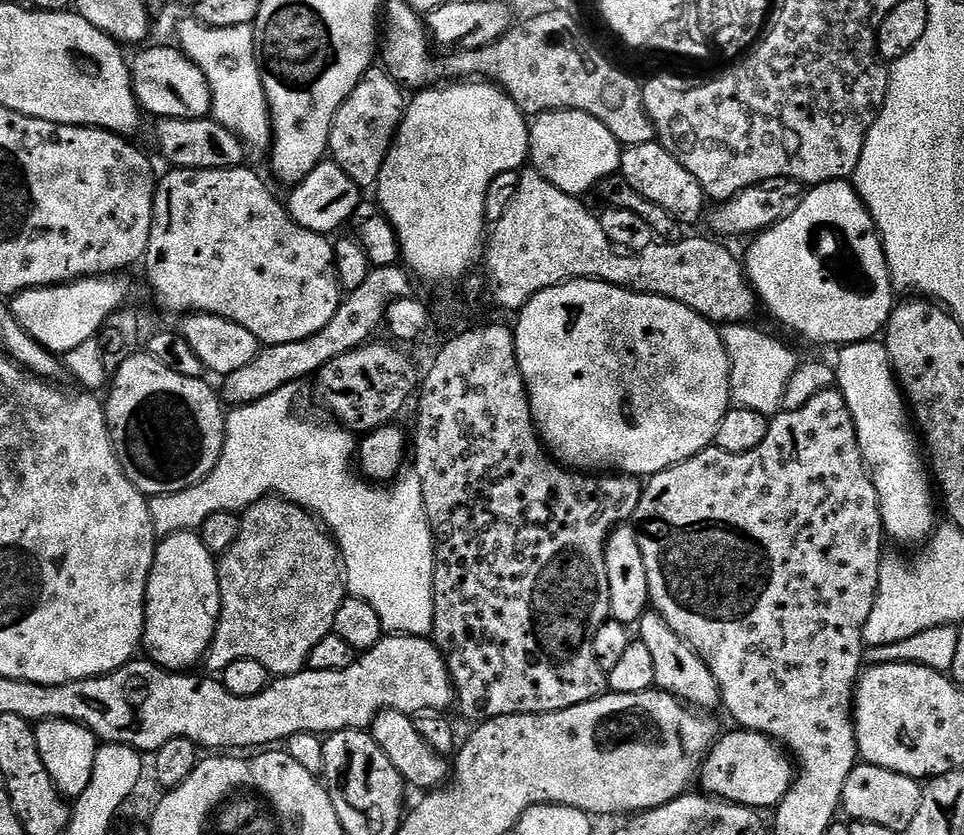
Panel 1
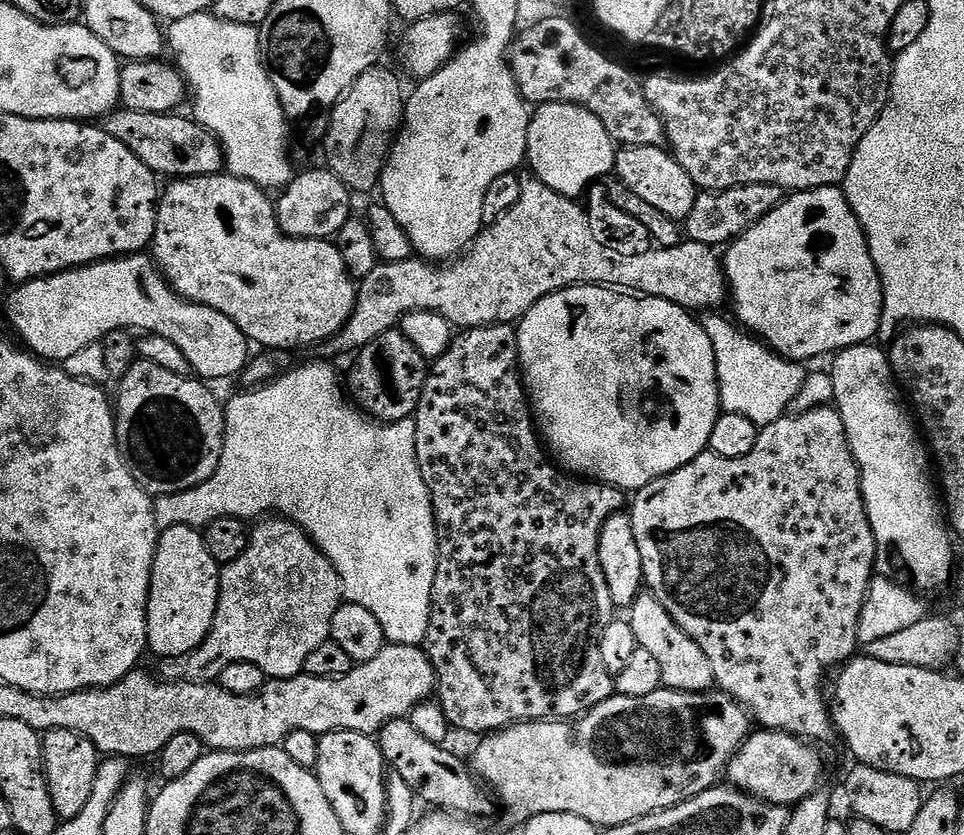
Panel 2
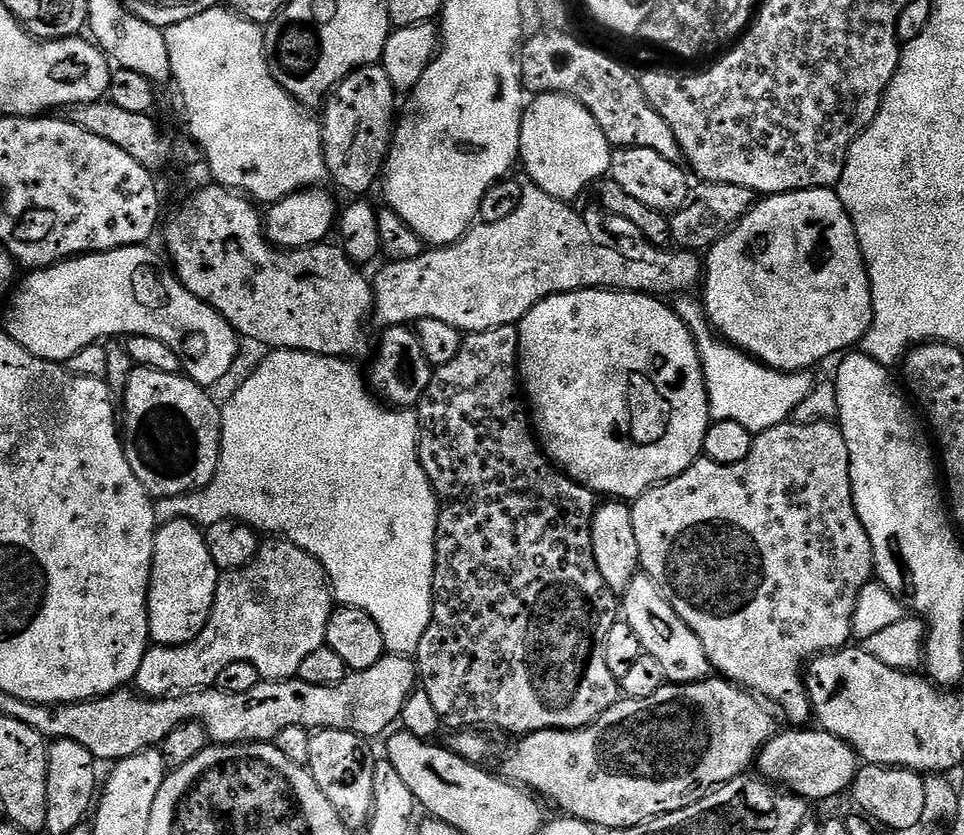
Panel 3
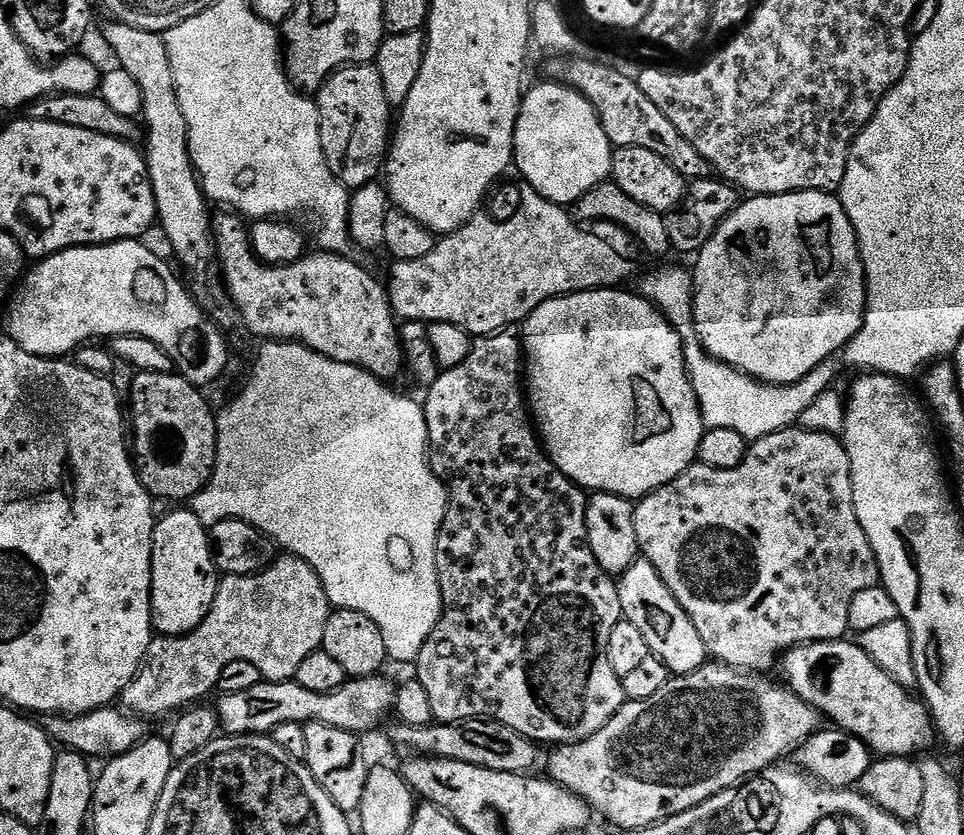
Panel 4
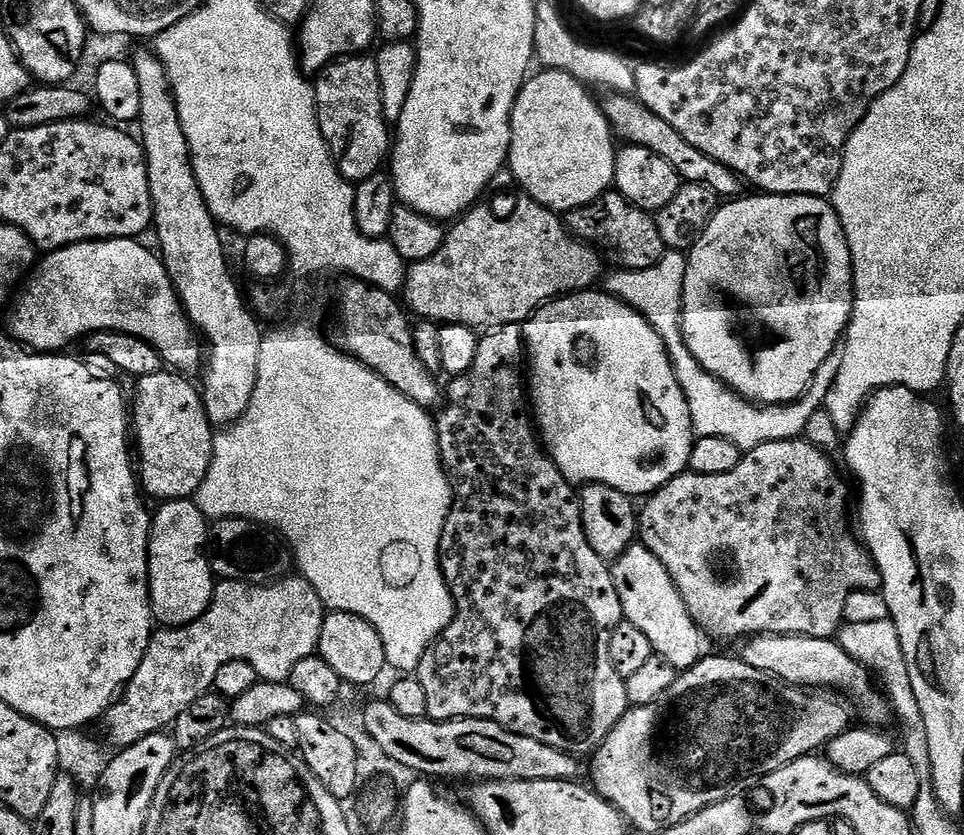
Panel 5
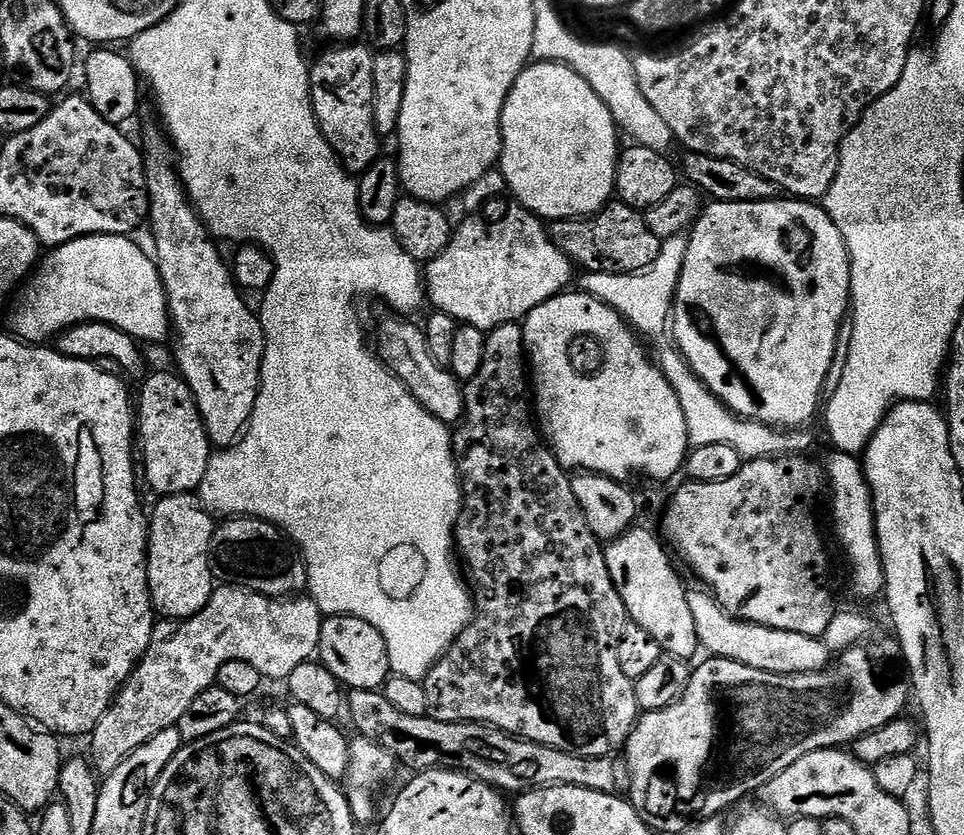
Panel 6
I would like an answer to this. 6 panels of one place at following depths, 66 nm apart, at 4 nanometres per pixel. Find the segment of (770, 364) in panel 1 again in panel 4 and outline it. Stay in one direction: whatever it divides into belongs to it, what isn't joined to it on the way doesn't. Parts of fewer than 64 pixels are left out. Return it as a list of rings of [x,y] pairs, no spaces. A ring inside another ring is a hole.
[[[660,268],[657,272],[652,272],[638,287],[639,295],[645,300],[655,304],[660,309],[660,313],[668,319],[670,326],[676,328],[676,333],[682,338],[684,347],[684,361],[688,367],[688,377],[692,383],[694,394],[700,403],[700,413],[708,428],[721,428],[742,434],[745,440],[755,442],[764,436],[769,436],[775,432],[781,432],[784,428],[791,428],[799,421],[803,411],[807,409],[818,398],[818,394],[829,391],[836,380],[835,363],[832,360],[824,360],[806,378],[802,378],[793,384],[763,384],[760,380],[753,380],[744,372],[732,368],[729,364],[724,364],[721,360],[713,358],[702,346],[702,342],[696,333],[696,305],[694,303],[694,276],[691,271],[684,268]]]

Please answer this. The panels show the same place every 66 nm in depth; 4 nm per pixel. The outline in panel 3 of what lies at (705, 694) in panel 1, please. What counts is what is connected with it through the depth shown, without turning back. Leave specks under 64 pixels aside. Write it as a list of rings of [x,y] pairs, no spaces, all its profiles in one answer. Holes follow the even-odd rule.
[[[638,574],[634,582],[622,594],[622,618],[638,634],[638,642],[642,642],[644,655],[658,658],[662,666],[662,674],[669,684],[689,684],[709,679],[713,671],[711,662],[706,658],[706,650],[702,642],[698,642],[698,634],[674,614],[674,606],[666,602],[662,590],[650,577]]]

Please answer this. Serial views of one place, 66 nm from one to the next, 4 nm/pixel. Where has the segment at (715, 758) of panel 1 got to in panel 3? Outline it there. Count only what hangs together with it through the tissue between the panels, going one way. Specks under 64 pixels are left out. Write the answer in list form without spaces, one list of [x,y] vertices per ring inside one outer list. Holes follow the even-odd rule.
[[[804,726],[799,730],[788,730],[792,732],[780,730],[767,740],[758,757],[759,775],[805,802],[828,800],[839,792],[847,793],[856,771],[862,767],[860,757],[842,738],[823,730],[811,732],[810,729]]]

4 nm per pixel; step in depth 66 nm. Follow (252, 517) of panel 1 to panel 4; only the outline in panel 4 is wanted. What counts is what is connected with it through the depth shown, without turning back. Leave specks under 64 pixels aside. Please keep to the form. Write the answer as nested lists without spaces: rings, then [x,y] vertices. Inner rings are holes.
[[[280,554],[268,567],[253,576],[225,575],[216,585],[214,606],[210,614],[193,632],[185,636],[157,635],[146,650],[144,665],[122,693],[123,707],[140,718],[164,716],[195,705],[207,692],[217,691],[216,683],[222,678],[222,670],[230,662],[250,662],[258,666],[261,677],[268,682],[288,682],[293,679],[302,666],[306,654],[317,651],[324,643],[324,631],[328,621],[330,605],[326,590],[318,574],[302,558],[291,554]]]

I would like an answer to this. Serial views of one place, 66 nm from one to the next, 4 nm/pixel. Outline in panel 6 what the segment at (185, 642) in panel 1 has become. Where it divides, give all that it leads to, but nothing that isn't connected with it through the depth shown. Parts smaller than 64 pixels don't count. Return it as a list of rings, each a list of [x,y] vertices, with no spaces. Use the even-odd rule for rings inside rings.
[[[192,494],[165,496],[157,501],[147,521],[148,589],[152,606],[161,617],[188,620],[202,611],[212,597],[214,577],[208,551],[212,545],[213,517]]]

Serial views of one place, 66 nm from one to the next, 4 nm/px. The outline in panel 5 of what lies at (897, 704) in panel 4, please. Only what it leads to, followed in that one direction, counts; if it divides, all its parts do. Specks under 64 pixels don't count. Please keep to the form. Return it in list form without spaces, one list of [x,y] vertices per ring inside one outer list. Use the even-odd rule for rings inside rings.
[[[754,636],[743,641],[744,649],[738,652],[739,659],[745,664],[754,666],[758,670],[770,673],[779,680],[785,680],[787,684],[799,684],[809,690],[831,690],[837,694],[843,694],[854,705],[855,711],[858,713],[865,725],[868,726],[884,726],[887,720],[890,720],[890,704],[886,699],[883,691],[872,689],[874,685],[873,677],[863,664],[858,663],[853,656],[848,654],[846,650],[842,650],[842,646],[835,639],[823,640],[822,638],[814,638],[813,636]]]

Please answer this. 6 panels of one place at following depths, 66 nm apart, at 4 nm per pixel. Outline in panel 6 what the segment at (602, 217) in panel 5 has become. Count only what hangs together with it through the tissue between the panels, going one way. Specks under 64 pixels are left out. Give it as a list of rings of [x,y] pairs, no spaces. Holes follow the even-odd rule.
[[[619,202],[605,204],[595,216],[557,220],[551,225],[550,235],[558,250],[584,272],[634,274],[650,267],[660,253],[661,240],[646,226],[644,212]]]

